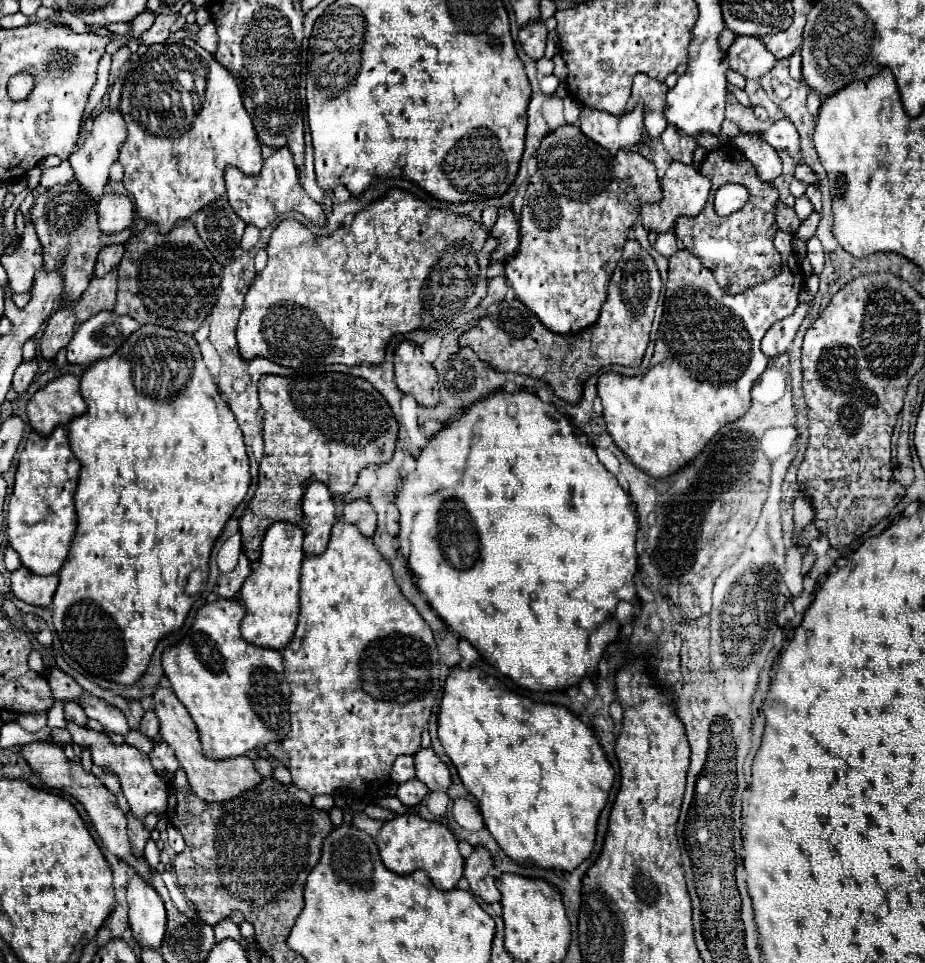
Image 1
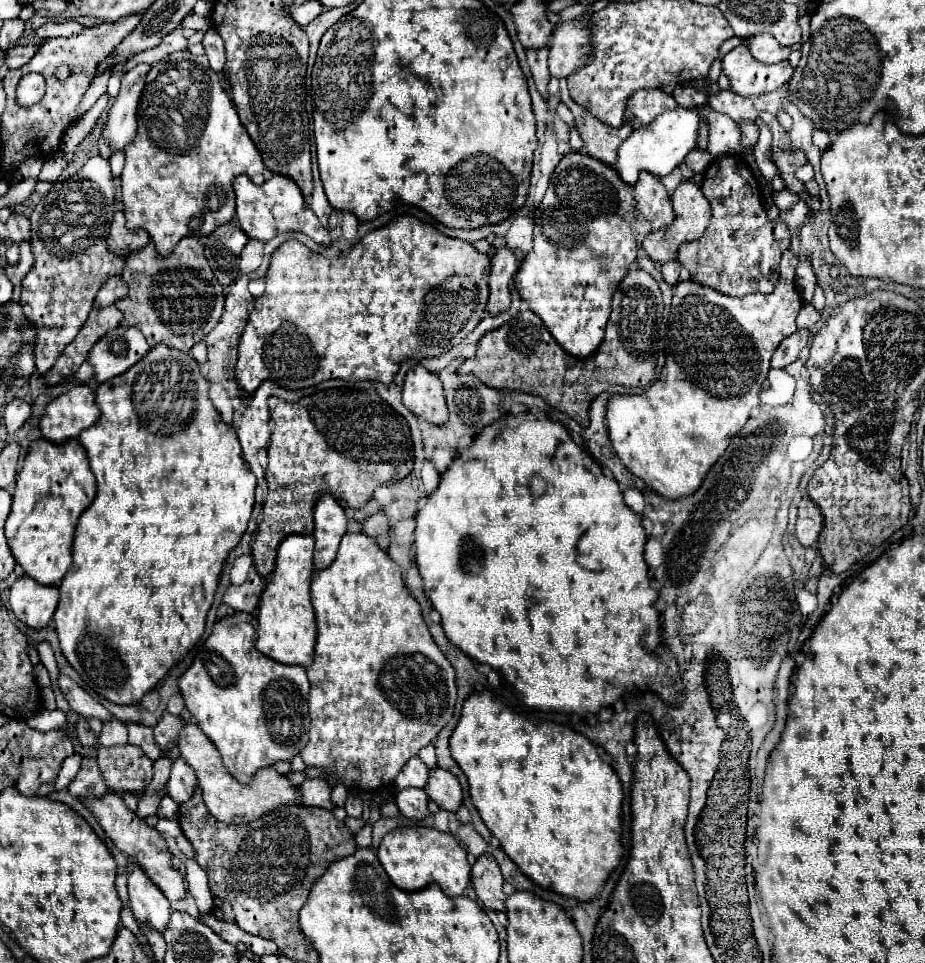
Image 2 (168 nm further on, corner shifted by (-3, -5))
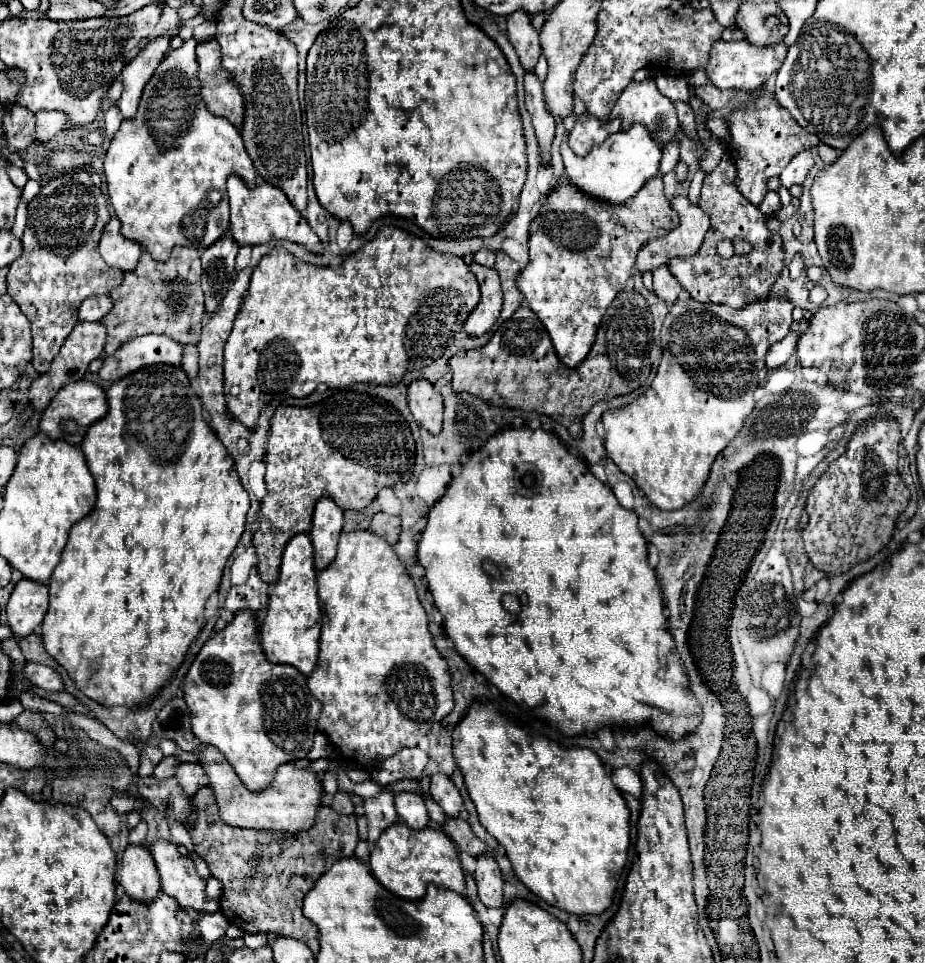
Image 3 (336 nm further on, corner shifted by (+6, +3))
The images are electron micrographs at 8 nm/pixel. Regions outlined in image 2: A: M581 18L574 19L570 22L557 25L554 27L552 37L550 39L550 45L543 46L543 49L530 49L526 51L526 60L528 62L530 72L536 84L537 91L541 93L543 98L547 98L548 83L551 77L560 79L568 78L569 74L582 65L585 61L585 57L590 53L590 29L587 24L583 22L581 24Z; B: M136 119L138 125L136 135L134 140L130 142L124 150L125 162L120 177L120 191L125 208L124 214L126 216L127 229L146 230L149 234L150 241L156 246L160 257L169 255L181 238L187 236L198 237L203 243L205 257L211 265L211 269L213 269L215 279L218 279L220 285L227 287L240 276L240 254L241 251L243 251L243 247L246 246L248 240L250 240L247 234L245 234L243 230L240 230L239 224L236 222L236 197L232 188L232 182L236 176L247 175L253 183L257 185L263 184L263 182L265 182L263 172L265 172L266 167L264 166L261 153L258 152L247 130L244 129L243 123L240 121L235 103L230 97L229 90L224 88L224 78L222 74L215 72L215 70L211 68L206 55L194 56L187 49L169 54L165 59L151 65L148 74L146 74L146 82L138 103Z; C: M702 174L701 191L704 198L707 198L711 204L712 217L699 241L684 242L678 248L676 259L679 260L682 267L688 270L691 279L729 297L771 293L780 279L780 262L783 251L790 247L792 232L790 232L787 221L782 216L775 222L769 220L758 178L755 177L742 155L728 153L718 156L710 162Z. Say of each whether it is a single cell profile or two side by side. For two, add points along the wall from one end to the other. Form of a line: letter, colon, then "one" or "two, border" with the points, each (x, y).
A: two, border (550, 45), (547, 66), (552, 76)
B: two, border (235, 219), (228, 219), (222, 222), (208, 234), (202, 235), (199, 238)
C: one

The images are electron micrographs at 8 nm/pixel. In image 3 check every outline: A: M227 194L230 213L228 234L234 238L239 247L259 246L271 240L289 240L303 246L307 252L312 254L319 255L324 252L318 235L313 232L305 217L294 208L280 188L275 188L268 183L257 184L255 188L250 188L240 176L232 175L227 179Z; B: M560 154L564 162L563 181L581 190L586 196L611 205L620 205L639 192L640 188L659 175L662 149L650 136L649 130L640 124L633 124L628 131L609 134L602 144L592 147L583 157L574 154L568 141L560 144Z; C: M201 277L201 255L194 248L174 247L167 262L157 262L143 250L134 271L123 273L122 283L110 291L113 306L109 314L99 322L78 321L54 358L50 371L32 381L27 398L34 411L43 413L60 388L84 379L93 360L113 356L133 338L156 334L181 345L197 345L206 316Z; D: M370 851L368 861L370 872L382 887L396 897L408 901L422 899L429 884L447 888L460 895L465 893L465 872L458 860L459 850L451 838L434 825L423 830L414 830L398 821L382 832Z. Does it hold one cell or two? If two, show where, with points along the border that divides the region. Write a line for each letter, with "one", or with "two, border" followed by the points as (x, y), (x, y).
A: one
B: one
C: two, border (99, 322), (106, 330), (103, 356)
D: one

